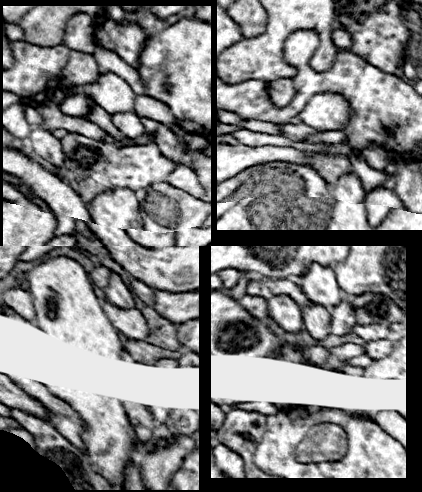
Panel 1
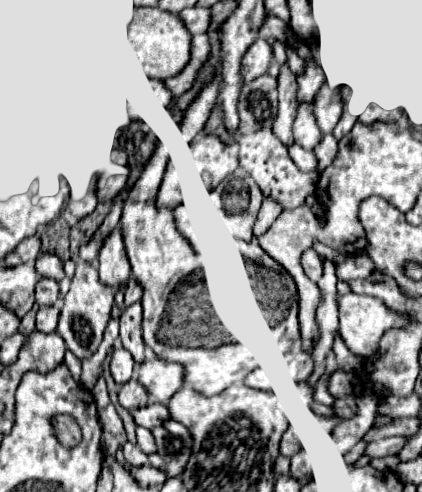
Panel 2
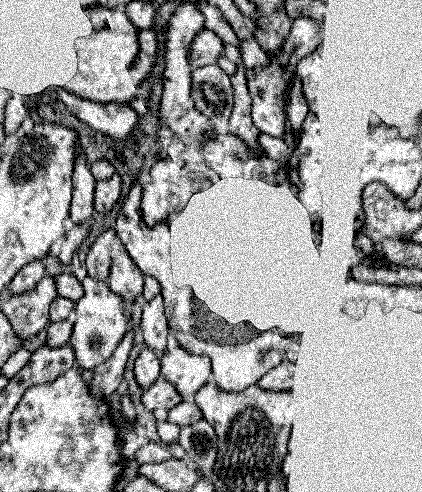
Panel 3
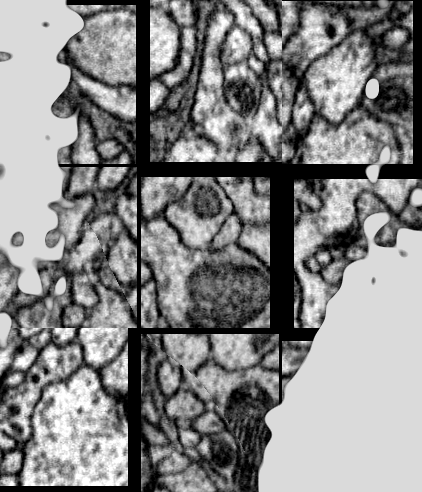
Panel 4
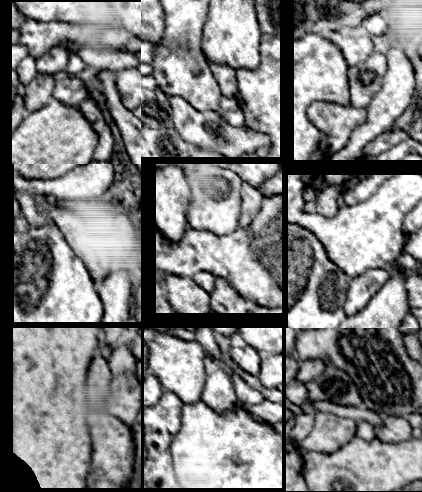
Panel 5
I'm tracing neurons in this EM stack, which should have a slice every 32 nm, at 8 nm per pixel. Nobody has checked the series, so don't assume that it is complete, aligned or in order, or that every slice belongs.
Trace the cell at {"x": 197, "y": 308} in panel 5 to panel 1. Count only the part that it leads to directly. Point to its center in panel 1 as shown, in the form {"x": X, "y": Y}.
{"x": 178, "y": 308}

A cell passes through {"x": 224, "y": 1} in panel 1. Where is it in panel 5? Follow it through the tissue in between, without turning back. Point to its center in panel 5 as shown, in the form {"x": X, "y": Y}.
{"x": 357, "y": 51}

